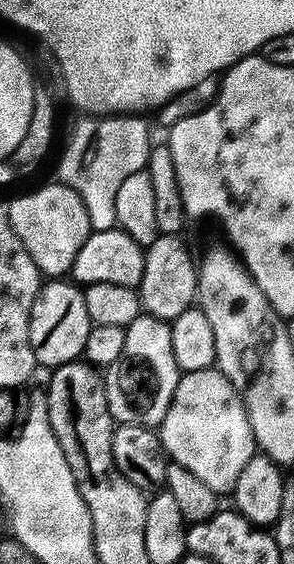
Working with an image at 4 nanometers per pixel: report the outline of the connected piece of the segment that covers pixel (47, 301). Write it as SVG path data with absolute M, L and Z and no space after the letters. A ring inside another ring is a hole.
M66 281L47 282L39 290L32 305L28 337L32 345L34 362L39 368L63 367L66 363L75 362L86 350L92 324L88 317L88 305L83 288L70 281L62 282Z

